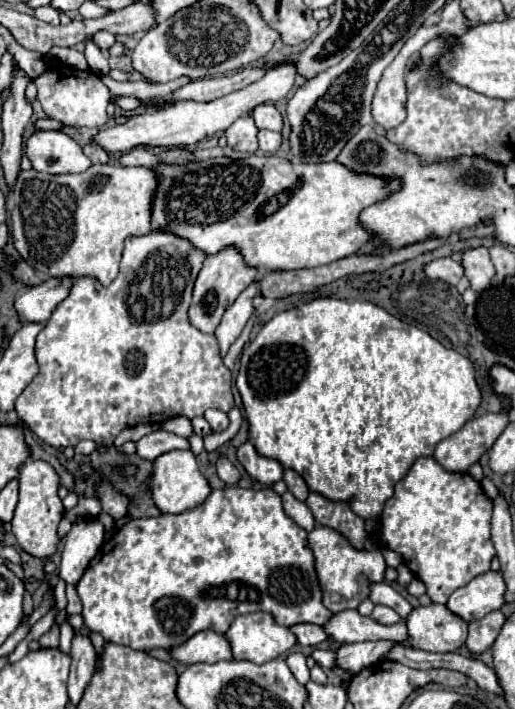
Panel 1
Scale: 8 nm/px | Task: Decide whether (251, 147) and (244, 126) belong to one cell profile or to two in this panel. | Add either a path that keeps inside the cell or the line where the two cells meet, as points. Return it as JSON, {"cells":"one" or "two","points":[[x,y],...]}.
{"cells":"one","points":[[251,137]]}

